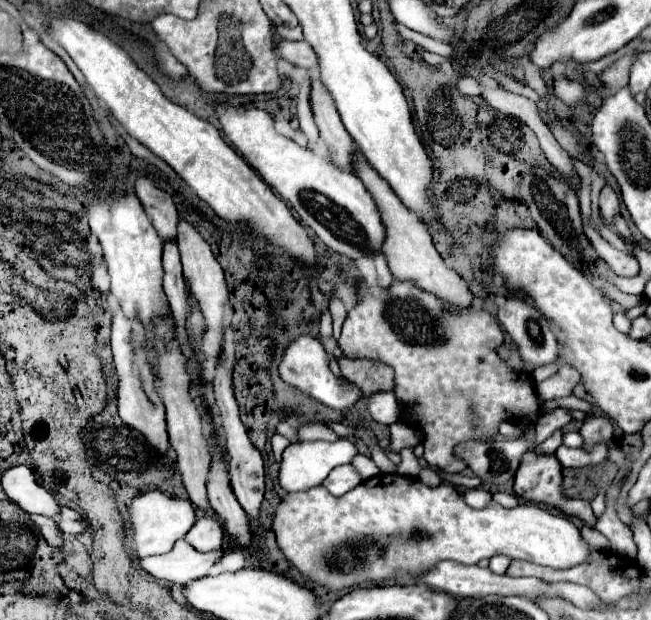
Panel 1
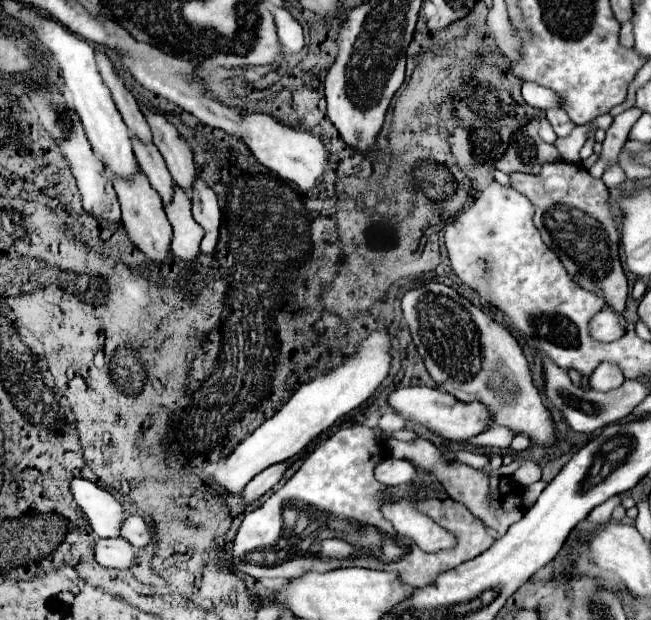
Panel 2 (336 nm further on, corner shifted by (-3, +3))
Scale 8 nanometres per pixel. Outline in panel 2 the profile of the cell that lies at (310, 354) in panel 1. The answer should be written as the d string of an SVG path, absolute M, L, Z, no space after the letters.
M405 386L405 388L397 388L389 394L387 398L389 406L401 414L403 418L411 420L417 426L427 428L429 432L445 438L445 440L469 440L471 436L477 436L479 432L483 432L487 428L487 424L493 424L487 408L483 408L483 404L475 402L475 404L463 404L459 400L455 400L451 394L441 392L437 388L429 388L429 386Z

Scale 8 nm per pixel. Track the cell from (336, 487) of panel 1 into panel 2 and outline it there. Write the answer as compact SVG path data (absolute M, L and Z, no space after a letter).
M385 458L379 464L375 464L375 478L387 486L419 482L417 470L413 468L413 464L407 460L395 460L395 458Z

